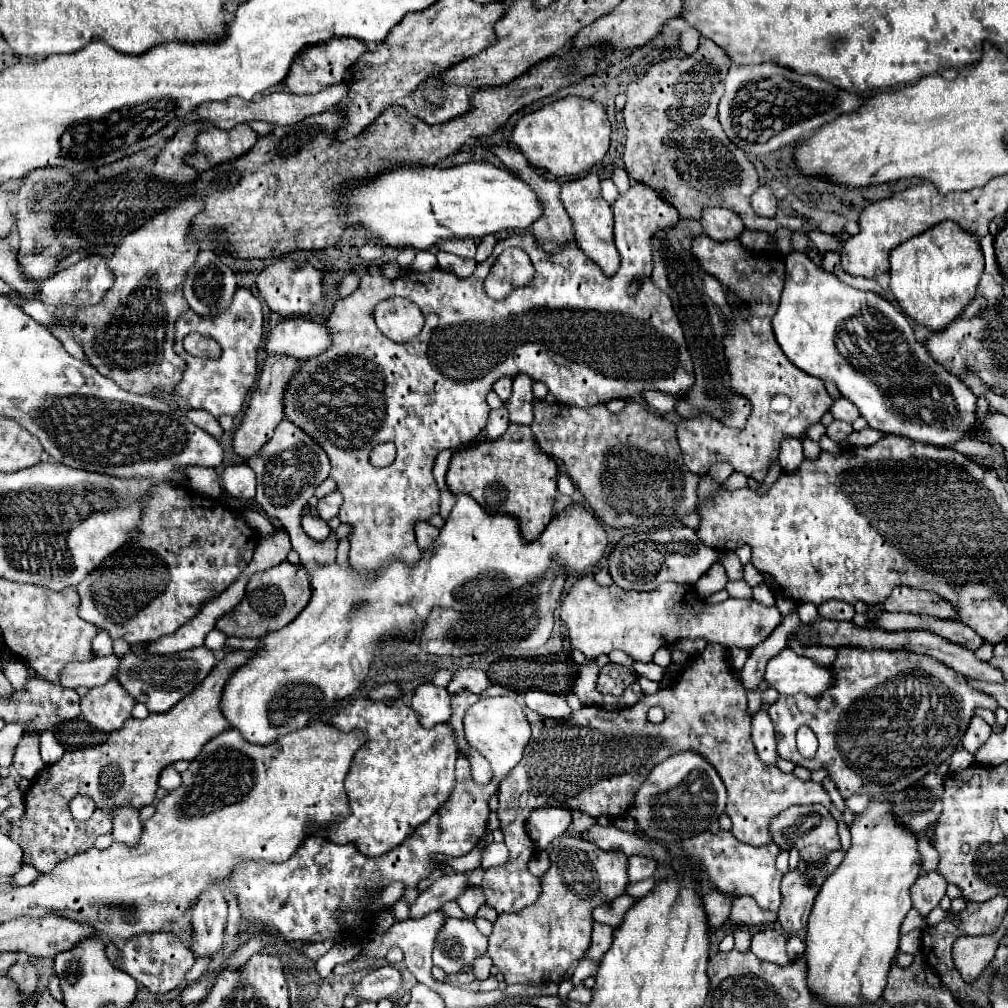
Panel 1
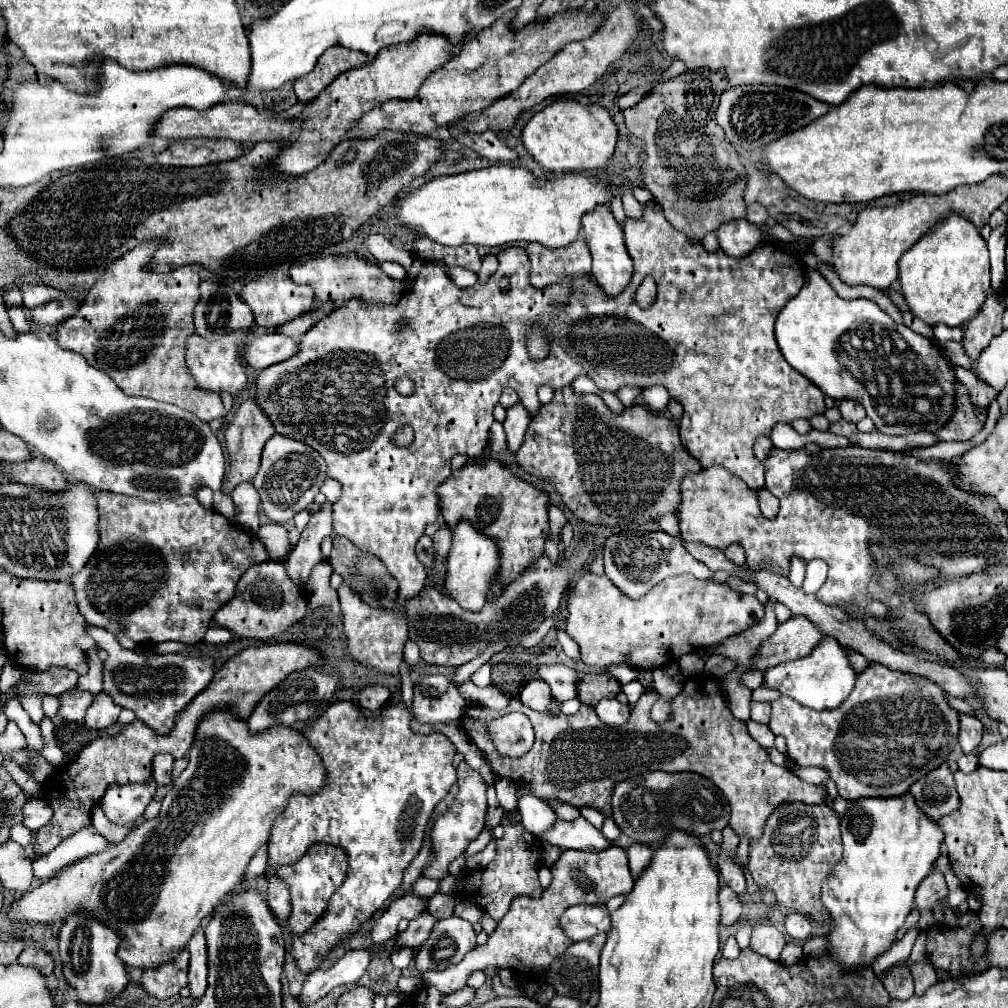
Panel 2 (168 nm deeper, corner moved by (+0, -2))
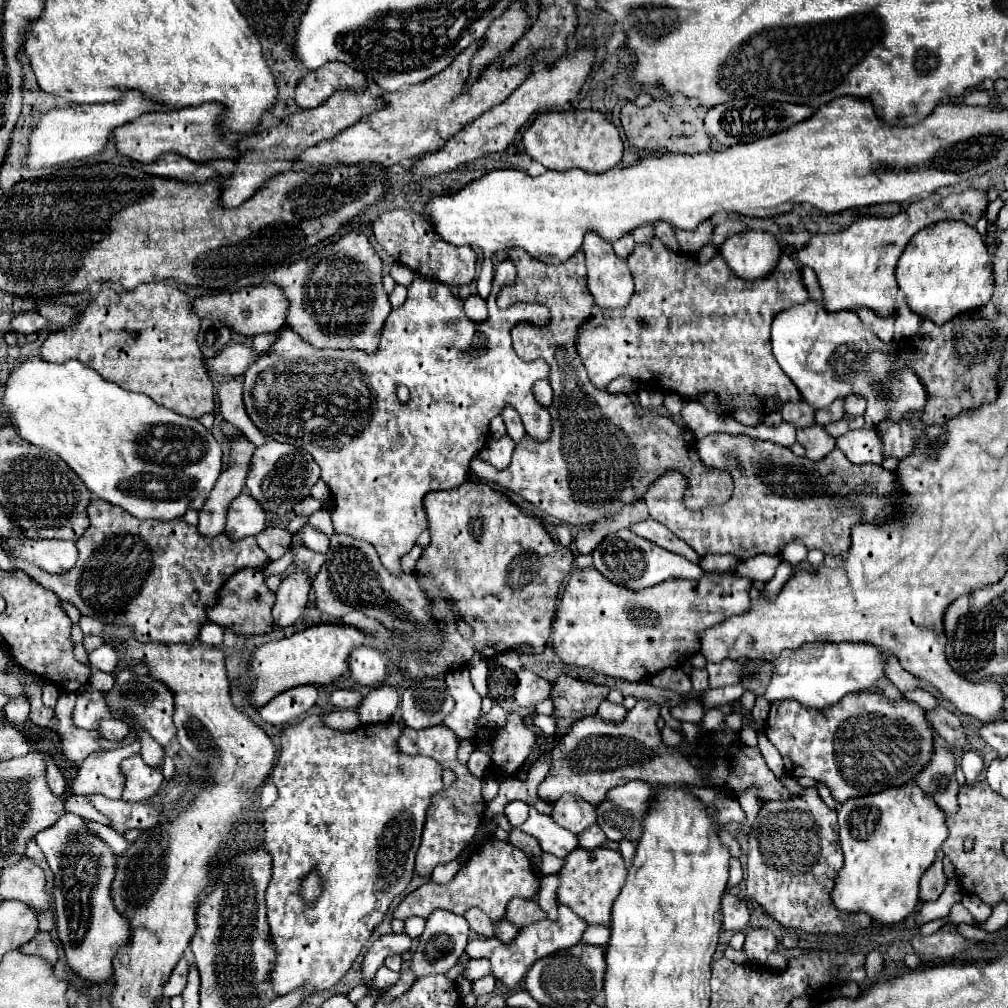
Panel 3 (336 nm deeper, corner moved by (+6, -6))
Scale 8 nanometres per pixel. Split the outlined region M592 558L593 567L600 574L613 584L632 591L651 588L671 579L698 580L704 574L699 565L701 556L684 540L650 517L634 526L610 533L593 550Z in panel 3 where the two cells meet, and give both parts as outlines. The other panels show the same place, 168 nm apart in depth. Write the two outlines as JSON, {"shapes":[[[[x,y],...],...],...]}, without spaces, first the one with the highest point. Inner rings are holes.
{"shapes":[[[[650,517],[628,529],[649,542],[653,542],[653,544],[673,552],[673,554],[684,556],[686,560],[691,560],[694,564],[700,563],[701,556],[692,547],[689,547],[689,544],[675,536],[672,532],[669,532],[668,528],[664,527],[663,524],[656,522],[656,520]]],[[[628,528],[610,533],[592,552],[593,567],[610,582],[632,591],[651,588],[671,579],[698,580],[704,574],[699,564],[653,544]]]]}

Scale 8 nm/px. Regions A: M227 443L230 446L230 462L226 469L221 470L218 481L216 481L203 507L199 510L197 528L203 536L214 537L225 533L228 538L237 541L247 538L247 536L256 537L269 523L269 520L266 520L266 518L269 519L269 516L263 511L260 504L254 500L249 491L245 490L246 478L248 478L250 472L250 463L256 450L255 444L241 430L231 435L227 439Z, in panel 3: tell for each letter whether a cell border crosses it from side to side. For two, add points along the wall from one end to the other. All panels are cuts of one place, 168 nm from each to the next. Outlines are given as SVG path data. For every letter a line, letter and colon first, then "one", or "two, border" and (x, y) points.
A: two, border (244, 490), (229, 504), (226, 512), (225, 532)

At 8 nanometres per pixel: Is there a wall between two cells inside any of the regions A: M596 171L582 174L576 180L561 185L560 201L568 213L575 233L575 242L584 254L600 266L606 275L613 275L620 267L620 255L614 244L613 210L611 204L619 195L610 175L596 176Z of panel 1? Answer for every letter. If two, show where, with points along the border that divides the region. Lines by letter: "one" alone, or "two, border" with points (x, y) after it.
A: two, border (602, 177), (600, 179), (601, 196), (610, 205)

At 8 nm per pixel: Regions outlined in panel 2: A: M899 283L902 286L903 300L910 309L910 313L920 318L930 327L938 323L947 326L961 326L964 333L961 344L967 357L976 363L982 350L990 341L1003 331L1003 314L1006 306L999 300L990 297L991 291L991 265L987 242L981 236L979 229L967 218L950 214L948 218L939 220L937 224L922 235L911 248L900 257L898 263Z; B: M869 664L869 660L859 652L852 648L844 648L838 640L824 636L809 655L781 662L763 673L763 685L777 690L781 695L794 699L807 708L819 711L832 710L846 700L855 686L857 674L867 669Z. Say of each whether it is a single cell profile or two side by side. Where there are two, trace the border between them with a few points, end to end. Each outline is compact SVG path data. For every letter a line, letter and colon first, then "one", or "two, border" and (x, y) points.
A: two, border (990, 297), (983, 302), (976, 313), (960, 325)
B: two, border (845, 648), (849, 665), (857, 673)

